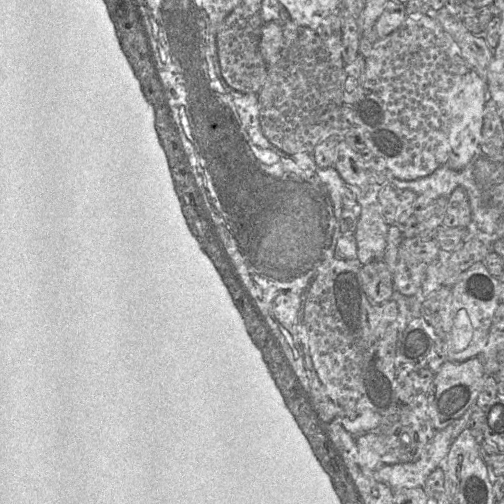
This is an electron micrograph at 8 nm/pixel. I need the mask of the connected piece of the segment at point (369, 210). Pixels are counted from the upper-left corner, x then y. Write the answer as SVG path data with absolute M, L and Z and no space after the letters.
M378 203L362 207L354 232L357 243L357 261L362 265L383 259L387 246L389 225L383 219Z

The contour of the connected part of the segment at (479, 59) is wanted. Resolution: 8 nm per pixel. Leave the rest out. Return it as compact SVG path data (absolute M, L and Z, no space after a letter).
M443 9L436 11L435 17L457 43L470 69L474 69L486 82L493 50L488 46L485 38L472 34L456 14L448 13Z

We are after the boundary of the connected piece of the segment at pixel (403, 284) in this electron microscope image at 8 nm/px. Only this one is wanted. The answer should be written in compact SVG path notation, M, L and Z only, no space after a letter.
M403 238L392 273L395 290L407 297L419 294L425 271L438 258L440 250L430 238Z

